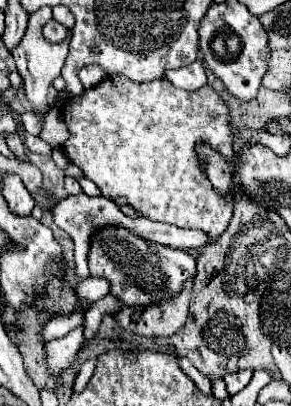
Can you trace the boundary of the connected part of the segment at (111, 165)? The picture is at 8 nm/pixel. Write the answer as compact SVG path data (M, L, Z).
M117 73L91 89L83 89L81 95L67 99L61 109L61 119L69 129L69 139L61 145L61 149L67 159L99 187L101 197L115 201L119 207L129 205L153 221L169 223L181 229L199 229L209 237L209 241L219 239L229 227L235 201L229 193L219 195L219 191L213 189L205 175L205 161L201 161L195 151L197 143L205 143L227 161L235 161L235 139L231 135L229 109L211 85L197 91L183 91L167 79L135 83L129 77L119 77Z

